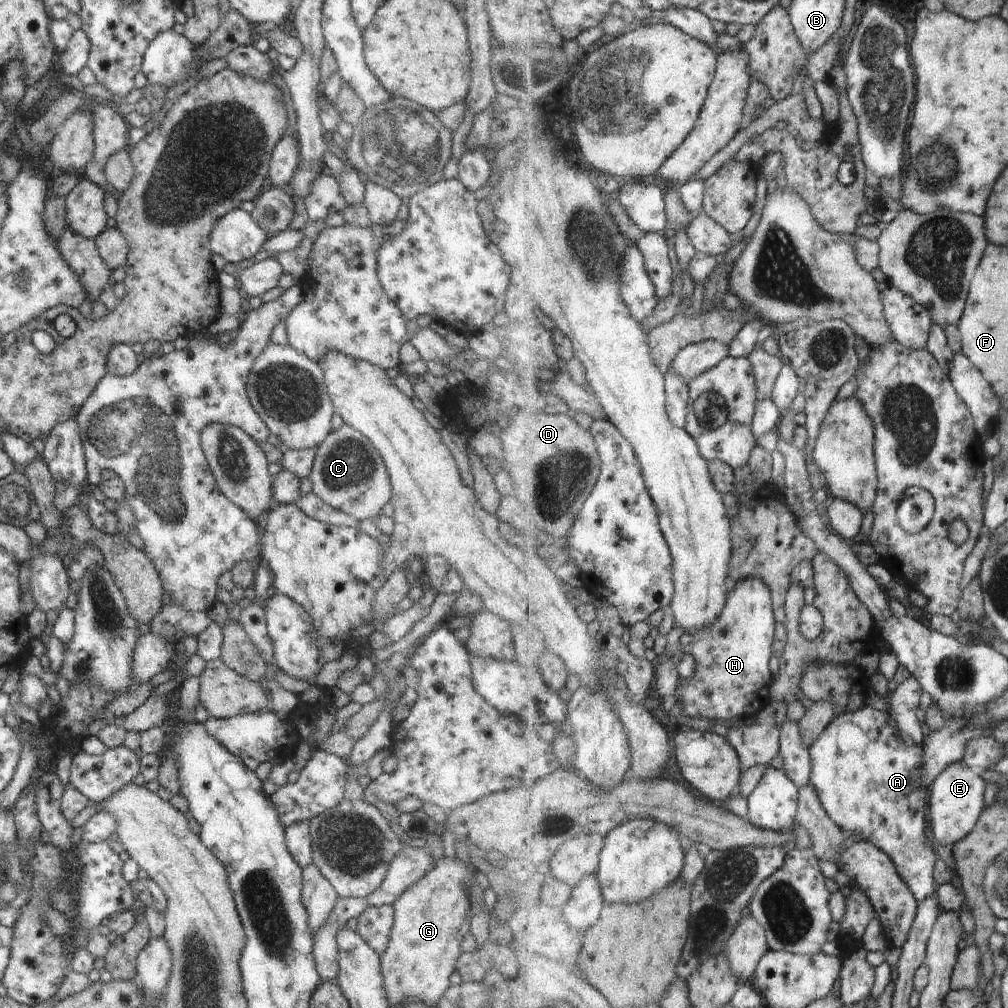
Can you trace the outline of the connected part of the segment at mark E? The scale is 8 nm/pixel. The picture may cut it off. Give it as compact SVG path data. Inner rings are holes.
M965 760L951 764L940 774L931 788L928 806L930 831L940 844L955 845L975 831L986 812L986 792L988 782L982 778L979 769L970 766Z

